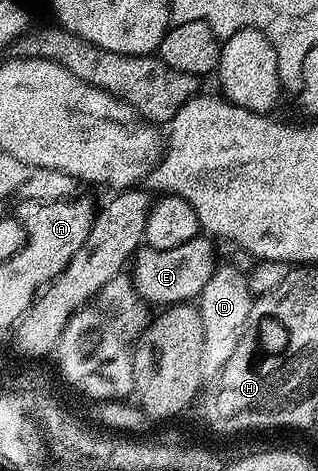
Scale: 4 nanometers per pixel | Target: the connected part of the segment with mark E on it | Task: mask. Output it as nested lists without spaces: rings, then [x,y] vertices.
[[[197,236],[194,240],[186,240],[186,244],[178,244],[178,248],[137,250],[130,262],[130,277],[137,295],[143,301],[145,298],[153,302],[156,308],[188,304],[199,299],[206,280],[210,280],[218,265],[216,250],[212,245],[211,237]]]

